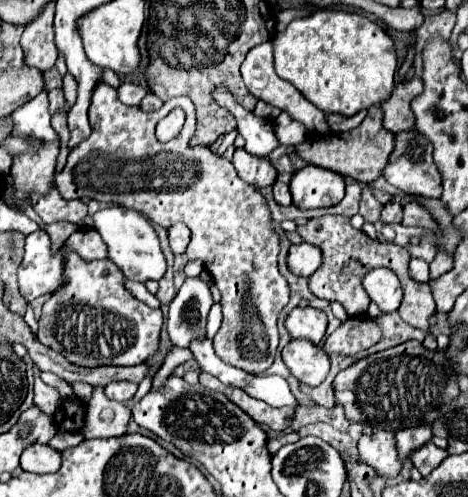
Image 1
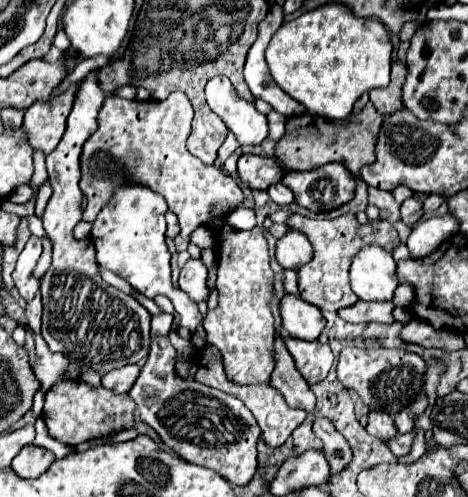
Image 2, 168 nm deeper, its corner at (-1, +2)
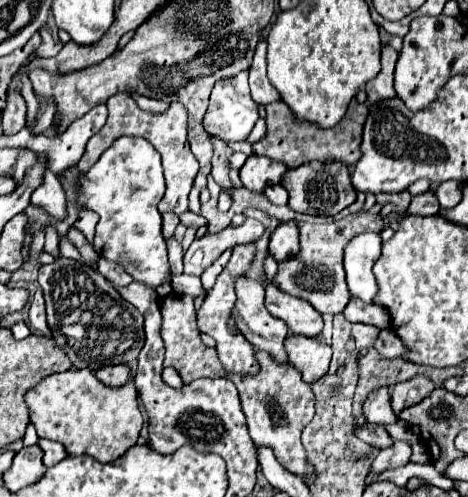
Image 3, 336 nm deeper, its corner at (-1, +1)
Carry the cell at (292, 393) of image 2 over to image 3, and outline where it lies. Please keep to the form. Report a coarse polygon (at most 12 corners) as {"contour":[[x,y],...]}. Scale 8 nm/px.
{"contour":[[238,278],[236,328],[286,364],[288,326],[264,306],[264,286]]}

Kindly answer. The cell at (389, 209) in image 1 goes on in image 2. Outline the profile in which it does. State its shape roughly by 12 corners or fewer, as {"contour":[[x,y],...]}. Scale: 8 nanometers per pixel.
{"contour":[[406,199],[400,213],[408,227],[424,217],[422,201]]}

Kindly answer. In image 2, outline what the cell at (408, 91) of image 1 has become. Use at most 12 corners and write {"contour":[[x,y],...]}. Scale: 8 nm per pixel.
{"contour":[[392,63],[390,85],[370,91],[370,101],[382,115],[402,105],[406,65]]}

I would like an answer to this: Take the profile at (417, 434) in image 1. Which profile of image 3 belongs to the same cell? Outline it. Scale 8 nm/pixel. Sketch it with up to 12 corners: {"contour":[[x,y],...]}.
{"contour":[[414,376],[392,388],[392,410],[422,402],[434,384]]}

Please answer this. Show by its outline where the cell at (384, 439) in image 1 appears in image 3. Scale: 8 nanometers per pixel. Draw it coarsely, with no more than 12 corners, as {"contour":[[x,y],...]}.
{"contour":[[386,386],[364,402],[366,424],[396,422]]}

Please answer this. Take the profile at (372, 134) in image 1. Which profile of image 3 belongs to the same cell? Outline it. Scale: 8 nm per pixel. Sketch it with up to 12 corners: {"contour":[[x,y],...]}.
{"contour":[[352,100],[338,126],[266,106],[258,156],[298,168],[312,160],[354,166],[368,106]]}

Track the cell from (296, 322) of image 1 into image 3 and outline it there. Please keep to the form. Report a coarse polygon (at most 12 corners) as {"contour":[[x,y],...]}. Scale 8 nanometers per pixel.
{"contour":[[274,284],[266,286],[266,308],[292,334],[316,338],[322,316],[306,300]]}

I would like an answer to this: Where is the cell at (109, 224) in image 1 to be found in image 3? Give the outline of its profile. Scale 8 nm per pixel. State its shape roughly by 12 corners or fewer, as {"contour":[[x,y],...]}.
{"contour":[[118,138],[78,180],[98,256],[172,282],[162,162]]}

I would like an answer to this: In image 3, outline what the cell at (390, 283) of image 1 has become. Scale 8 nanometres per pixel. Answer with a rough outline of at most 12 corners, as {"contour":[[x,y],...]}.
{"contour":[[360,234],[344,250],[350,294],[374,302],[380,234]]}

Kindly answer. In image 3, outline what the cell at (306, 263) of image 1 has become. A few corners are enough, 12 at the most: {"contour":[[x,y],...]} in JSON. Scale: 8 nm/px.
{"contour":[[282,222],[270,236],[270,254],[284,262],[298,254],[300,232]]}

